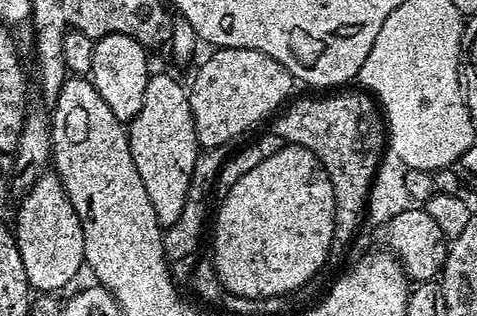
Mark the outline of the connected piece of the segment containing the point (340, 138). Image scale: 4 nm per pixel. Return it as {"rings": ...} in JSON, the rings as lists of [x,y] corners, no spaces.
{"rings":[[[357,89],[350,93],[338,91],[325,95],[312,95],[312,145],[306,149],[314,153],[320,165],[327,171],[332,188],[334,188],[334,203],[336,218],[334,219],[334,235],[332,246],[328,252],[329,262],[340,261],[348,253],[348,244],[356,233],[356,225],[365,224],[365,213],[368,207],[368,196],[374,182],[378,166],[374,164],[374,155],[366,151],[366,161],[356,151],[356,127],[360,117],[360,107],[366,107],[366,119],[362,117],[362,129],[366,131],[366,121],[370,115],[370,133],[376,131],[374,110],[378,108],[372,95],[365,90]]]}

